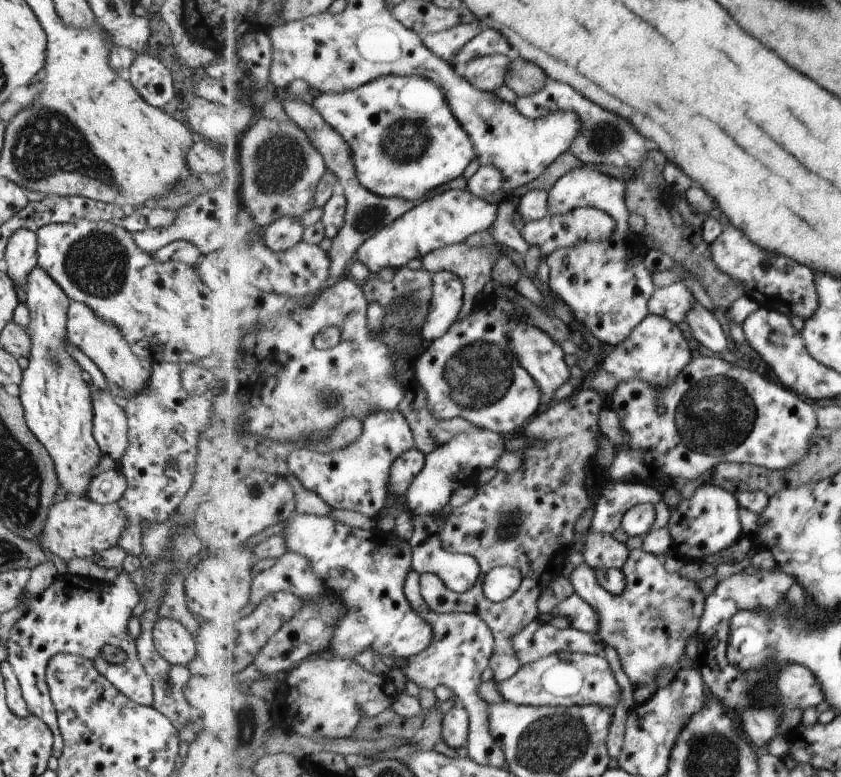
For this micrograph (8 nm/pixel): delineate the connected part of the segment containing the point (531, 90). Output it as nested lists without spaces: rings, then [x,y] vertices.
[[[515,54],[506,78],[506,85],[517,92],[519,97],[529,96],[545,88],[547,78],[549,76],[537,64],[531,64]]]

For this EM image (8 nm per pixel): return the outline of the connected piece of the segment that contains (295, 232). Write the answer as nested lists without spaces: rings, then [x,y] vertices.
[[[281,217],[265,226],[264,239],[275,252],[288,251],[304,240],[305,229],[299,218]]]

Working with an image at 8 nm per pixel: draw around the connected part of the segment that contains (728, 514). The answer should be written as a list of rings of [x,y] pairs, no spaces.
[[[706,483],[690,499],[681,499],[678,507],[670,509],[670,535],[673,539],[672,554],[694,562],[703,556],[715,554],[733,546],[743,536],[739,520],[737,495],[723,488]]]

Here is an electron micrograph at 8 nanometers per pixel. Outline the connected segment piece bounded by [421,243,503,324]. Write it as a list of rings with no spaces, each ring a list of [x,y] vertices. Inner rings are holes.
[[[461,243],[437,249],[421,258],[423,268],[427,269],[431,274],[451,271],[457,276],[460,276],[461,280],[464,282],[465,304],[461,314],[457,316],[457,320],[454,322],[455,324],[464,320],[473,311],[475,296],[482,292],[483,288],[485,288],[485,284],[487,284],[489,280],[493,279],[492,274],[494,273],[494,264],[496,263],[496,260],[502,256],[503,255],[499,254],[499,250],[495,248],[494,244],[483,248],[471,248],[471,246]]]

